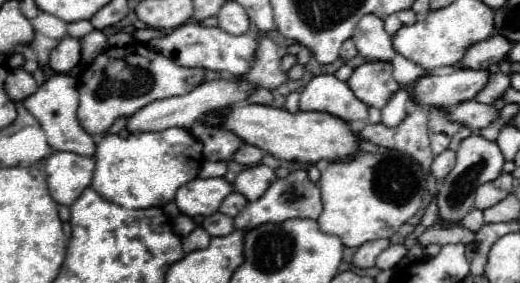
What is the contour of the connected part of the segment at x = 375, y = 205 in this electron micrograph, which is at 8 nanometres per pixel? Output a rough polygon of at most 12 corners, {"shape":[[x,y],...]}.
{"shape":[[357,150],[317,182],[325,234],[391,238],[427,174],[397,150]]}

